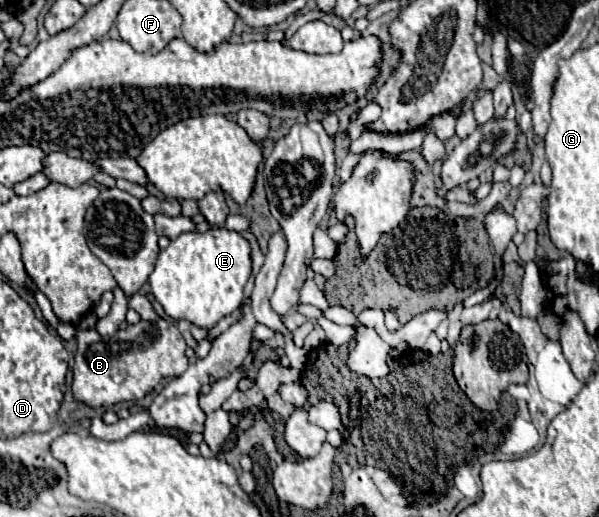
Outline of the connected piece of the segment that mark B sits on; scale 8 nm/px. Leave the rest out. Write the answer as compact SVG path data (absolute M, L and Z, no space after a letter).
M165 319L141 321L119 329L111 337L99 335L95 329L79 329L75 333L77 353L73 367L73 399L91 409L111 407L123 401L137 401L151 393L163 379L181 375L187 369L185 341L175 325L167 327Z

